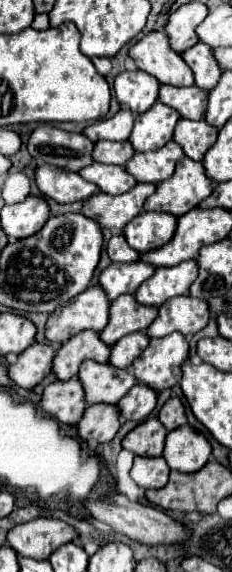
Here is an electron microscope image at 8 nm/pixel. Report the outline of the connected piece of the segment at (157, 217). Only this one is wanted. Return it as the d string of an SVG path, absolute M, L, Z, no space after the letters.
M142 211L124 227L124 237L138 253L148 253L166 245L174 237L176 217L164 211Z

